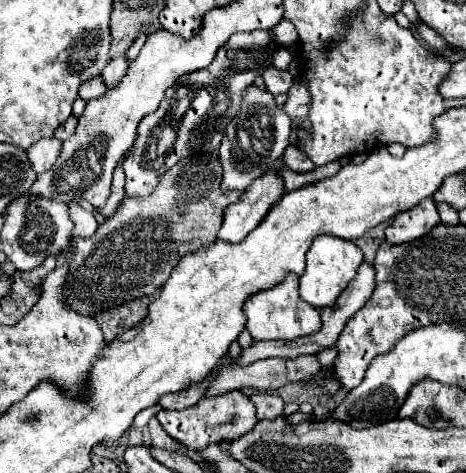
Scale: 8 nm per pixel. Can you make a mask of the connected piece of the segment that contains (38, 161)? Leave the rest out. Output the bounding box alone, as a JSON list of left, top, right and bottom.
[28,138,62,174]

